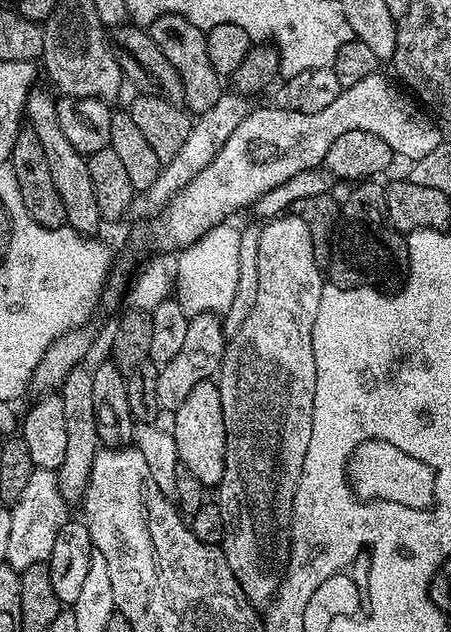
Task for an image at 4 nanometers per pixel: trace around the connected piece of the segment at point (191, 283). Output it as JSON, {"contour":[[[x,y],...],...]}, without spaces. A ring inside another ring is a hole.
{"contour":[[[227,222],[225,224],[217,224],[212,230],[208,230],[208,234],[204,234],[196,242],[192,242],[184,249],[181,249],[176,256],[176,267],[174,269],[174,292],[176,293],[176,299],[180,306],[187,313],[189,317],[199,316],[201,312],[208,312],[211,314],[225,314],[228,310],[228,306],[232,306],[232,294],[236,294],[236,274],[238,273],[238,267],[240,266],[240,238],[242,237],[241,231],[236,227],[233,228],[233,223]]]}

